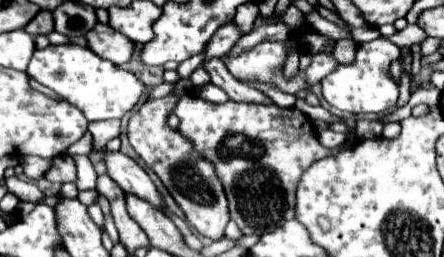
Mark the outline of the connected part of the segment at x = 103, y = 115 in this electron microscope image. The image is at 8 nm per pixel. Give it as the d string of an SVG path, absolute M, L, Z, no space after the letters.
M49 45L37 49L27 67L27 73L37 83L53 89L71 105L75 105L87 121L105 121L121 119L141 97L145 85L129 71L113 65L111 61L101 59L91 49L81 45Z

